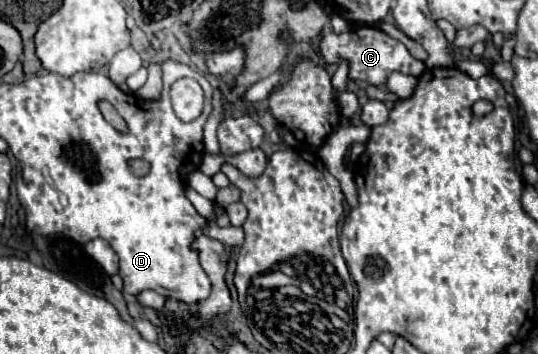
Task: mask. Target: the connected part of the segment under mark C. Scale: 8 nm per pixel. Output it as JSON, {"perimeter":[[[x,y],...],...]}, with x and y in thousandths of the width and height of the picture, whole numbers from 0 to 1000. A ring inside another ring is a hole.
{"perimeter":[[[688,71],[658,76],[647,93],[632,93],[632,99],[625,99],[621,88],[610,88],[602,110],[595,116],[595,150],[610,184],[632,178],[639,167],[651,172],[651,223],[680,229],[688,240],[714,240],[721,212],[732,201],[770,212],[770,218],[777,218],[788,201],[788,178],[770,167],[743,116],[729,110],[714,88],[688,76]]]}

